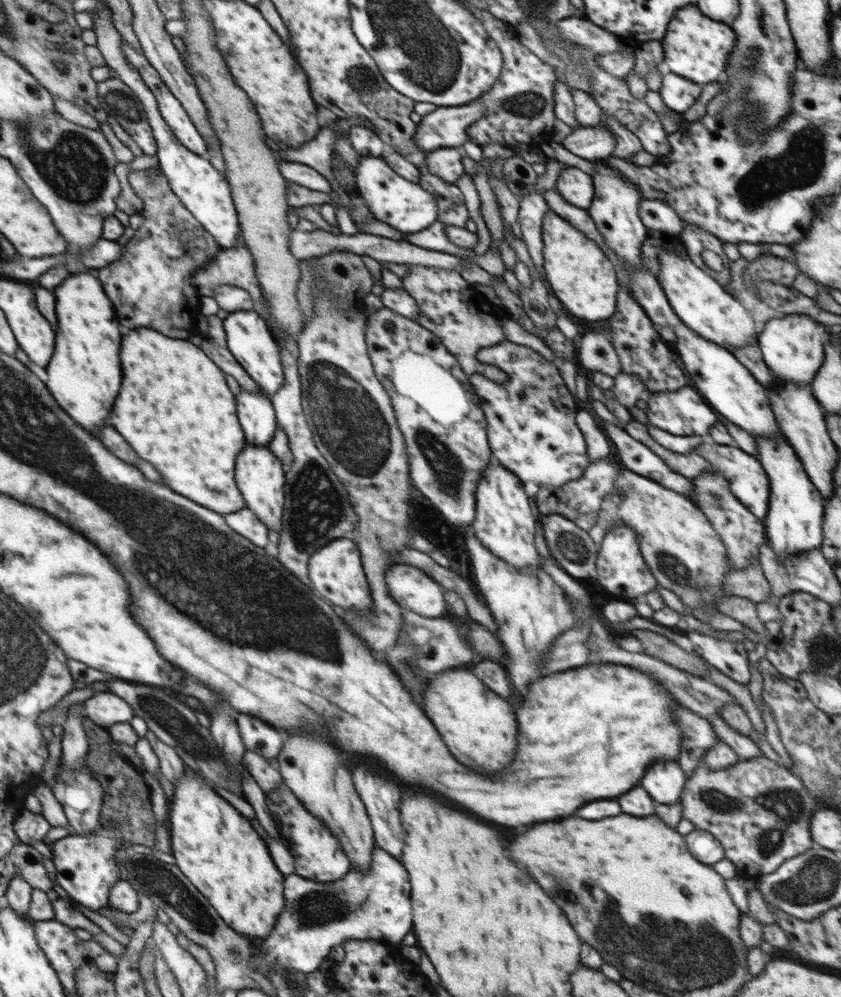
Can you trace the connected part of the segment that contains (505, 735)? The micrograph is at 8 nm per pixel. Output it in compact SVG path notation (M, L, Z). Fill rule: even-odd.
M466 668L446 669L440 676L434 676L424 694L424 710L440 732L448 750L462 764L490 774L506 768L514 760L518 724L512 706L486 688L472 668L468 672Z

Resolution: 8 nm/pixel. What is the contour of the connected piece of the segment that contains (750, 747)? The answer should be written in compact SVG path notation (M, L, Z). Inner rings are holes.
M712 715L708 719L719 740L731 746L740 760L750 760L763 755L758 745L748 735L736 732L733 728L730 728L721 715Z

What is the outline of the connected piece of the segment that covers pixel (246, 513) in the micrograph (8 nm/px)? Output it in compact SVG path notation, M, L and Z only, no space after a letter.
M248 506L244 509L224 516L226 522L244 538L250 539L256 546L269 549L269 528L252 512Z

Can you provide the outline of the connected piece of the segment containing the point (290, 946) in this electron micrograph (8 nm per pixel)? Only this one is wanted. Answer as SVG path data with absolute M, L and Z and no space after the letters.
M375 845L373 851L371 852L371 867L365 868L365 870L360 870L359 868L352 868L348 871L342 879L337 881L329 881L329 882L319 882L319 881L311 881L310 879L302 878L298 876L296 873L290 874L285 877L283 880L284 885L284 898L285 905L284 910L279 914L277 918L275 927L273 931L269 934L261 942L261 947L259 948L259 953L256 953L254 956L251 956L249 967L256 972L260 972L263 975L265 972L269 972L269 970L277 970L278 972L296 972L296 973L304 973L308 974L309 972L316 971L319 966L322 964L324 959L327 959L329 956L329 952L334 948L334 946L342 945L345 940L356 939L356 940L366 940L372 939L375 941L380 941L383 943L387 943L388 945L392 945L394 948L398 948L399 944L412 930L412 904L410 904L410 882L408 882L408 874L406 874L406 870L404 870L404 866L396 860L391 854L388 854L385 850L382 850L380 846Z

